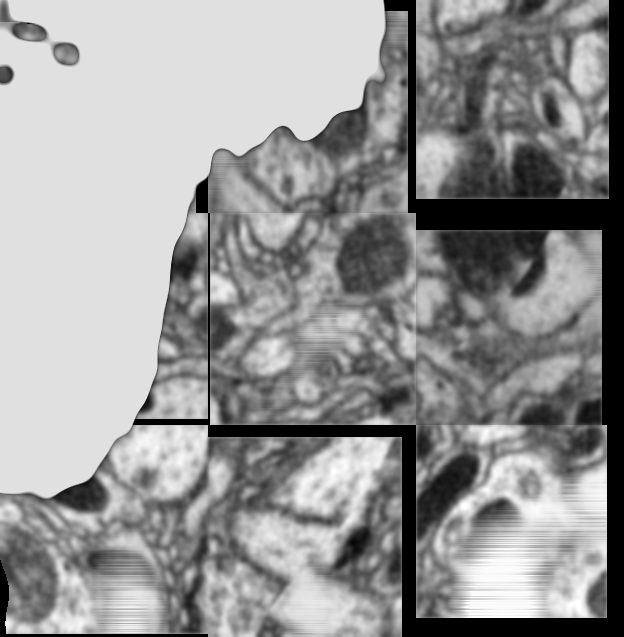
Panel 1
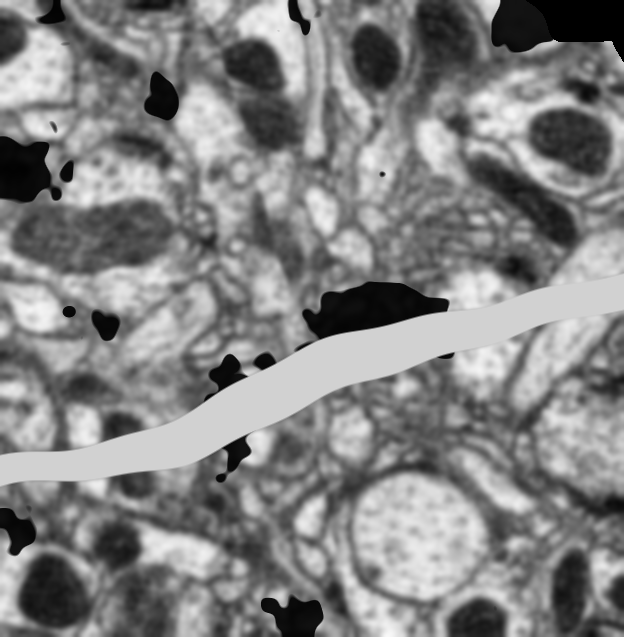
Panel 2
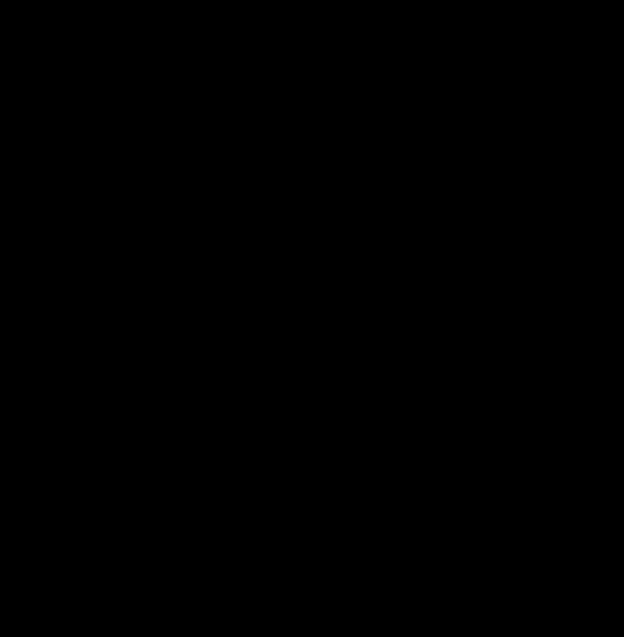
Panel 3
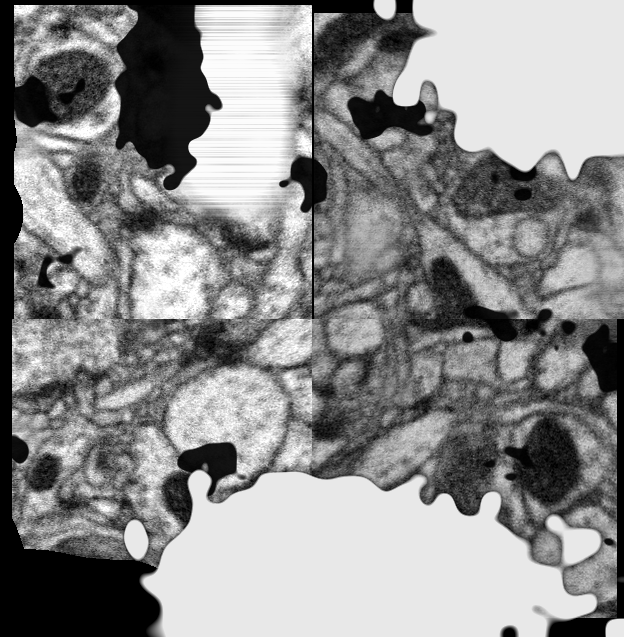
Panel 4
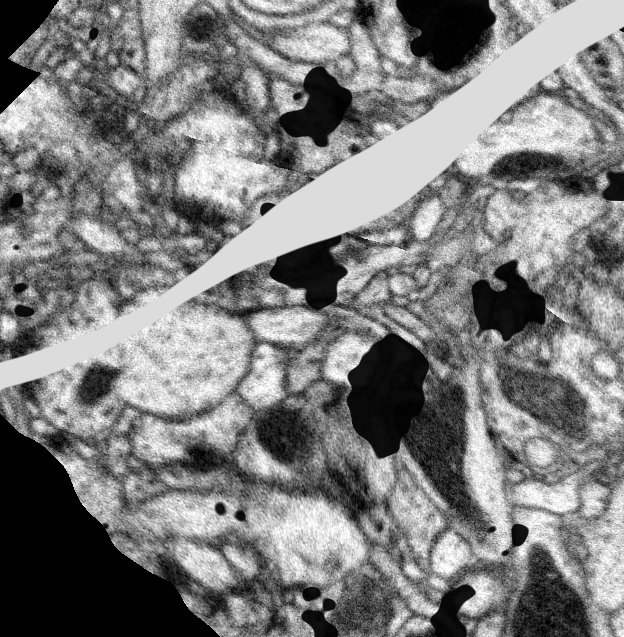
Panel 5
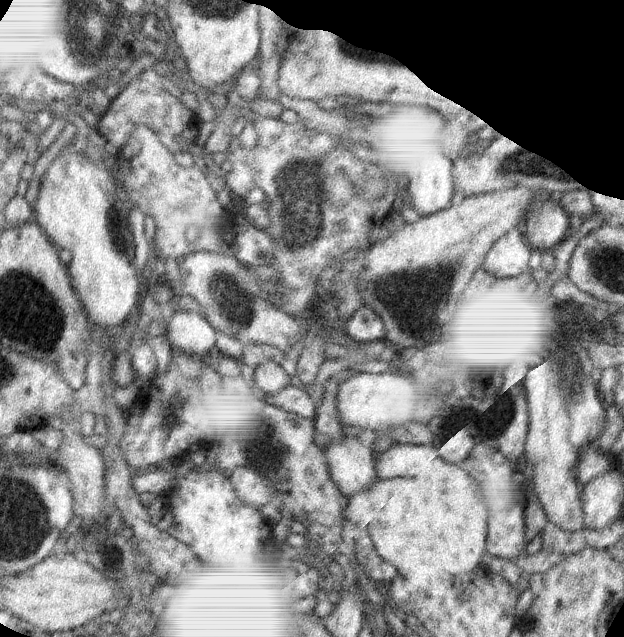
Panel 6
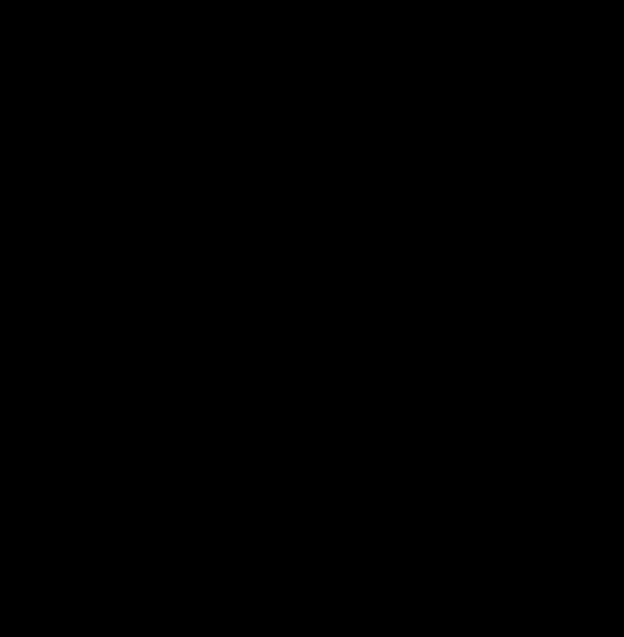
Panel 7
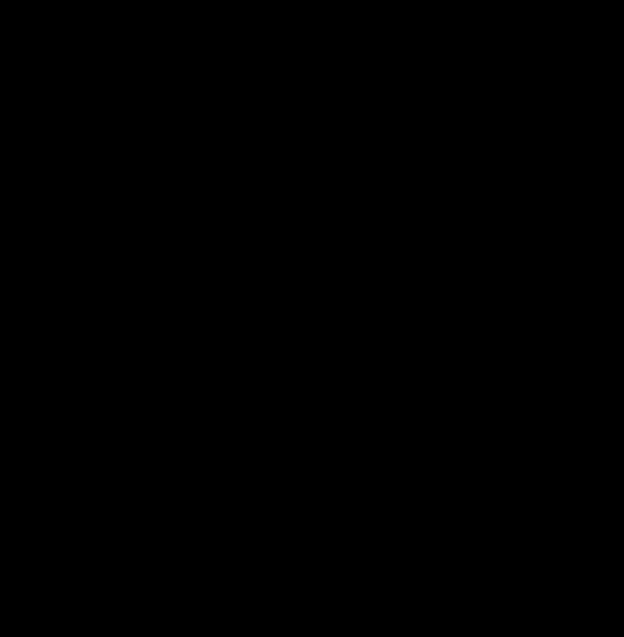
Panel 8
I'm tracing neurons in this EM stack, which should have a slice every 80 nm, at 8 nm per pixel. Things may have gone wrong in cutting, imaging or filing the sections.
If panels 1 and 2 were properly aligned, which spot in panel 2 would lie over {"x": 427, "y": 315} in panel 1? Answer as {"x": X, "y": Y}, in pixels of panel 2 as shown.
{"x": 323, "y": 194}

